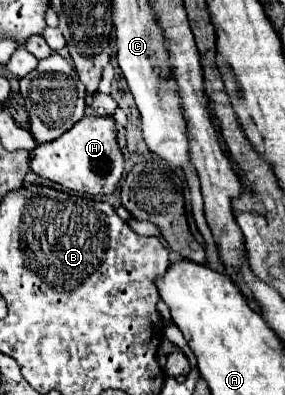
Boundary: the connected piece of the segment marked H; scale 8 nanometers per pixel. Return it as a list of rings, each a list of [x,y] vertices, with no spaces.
[[[83,117],[57,141],[37,145],[31,151],[31,171],[69,191],[87,195],[111,195],[123,175],[123,153],[117,145],[113,117]]]

